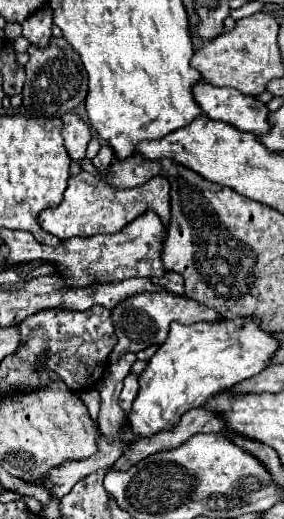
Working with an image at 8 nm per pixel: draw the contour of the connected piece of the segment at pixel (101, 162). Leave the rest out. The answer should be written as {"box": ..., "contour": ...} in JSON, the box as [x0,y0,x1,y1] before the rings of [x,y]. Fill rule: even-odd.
{"box":[93,146,113,170],"contour":[[[101,146],[101,150],[93,158],[93,164],[97,166],[97,170],[107,170],[109,164],[111,164],[111,160],[113,160],[113,150],[109,146]]]}

